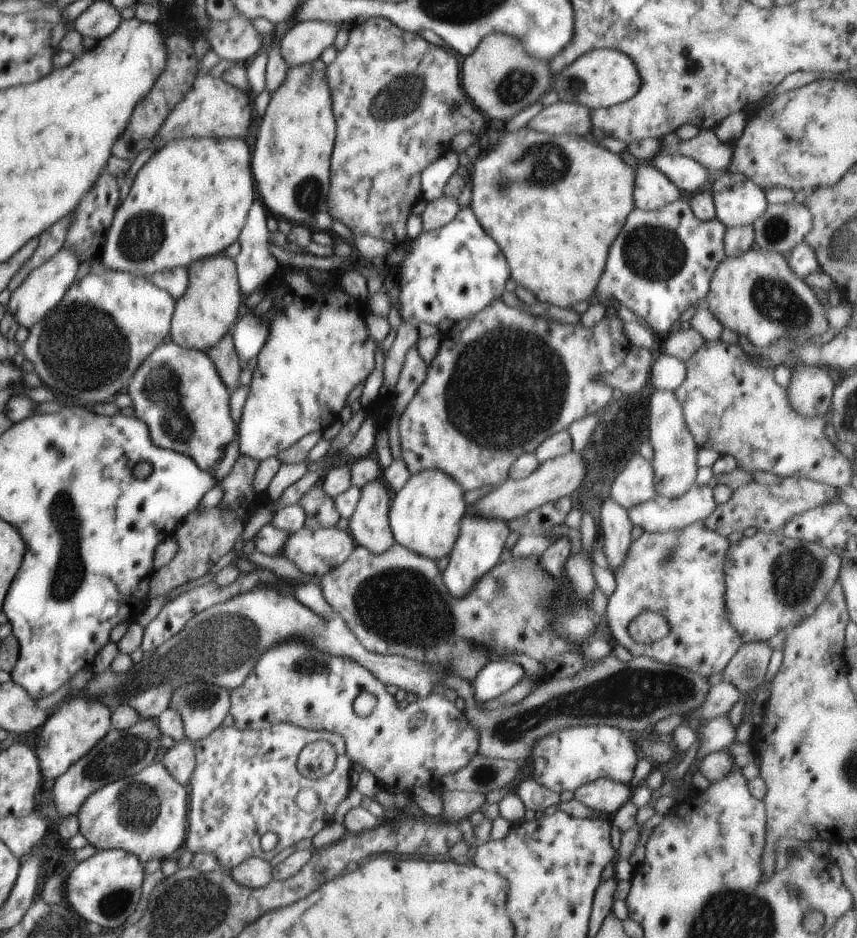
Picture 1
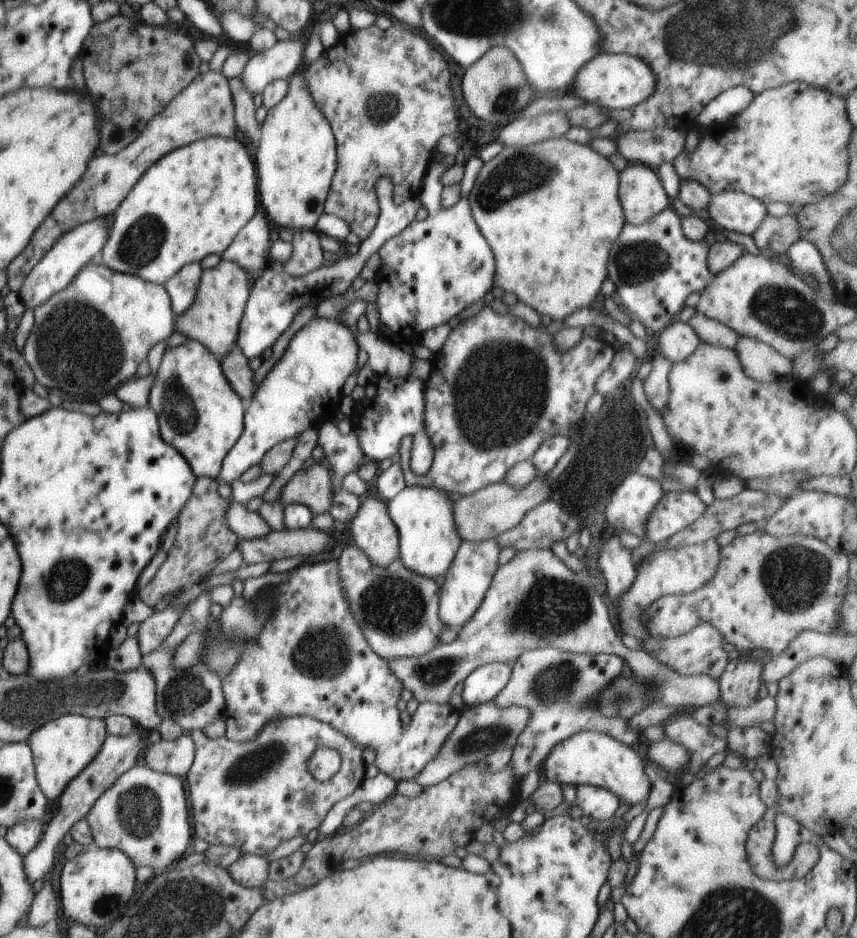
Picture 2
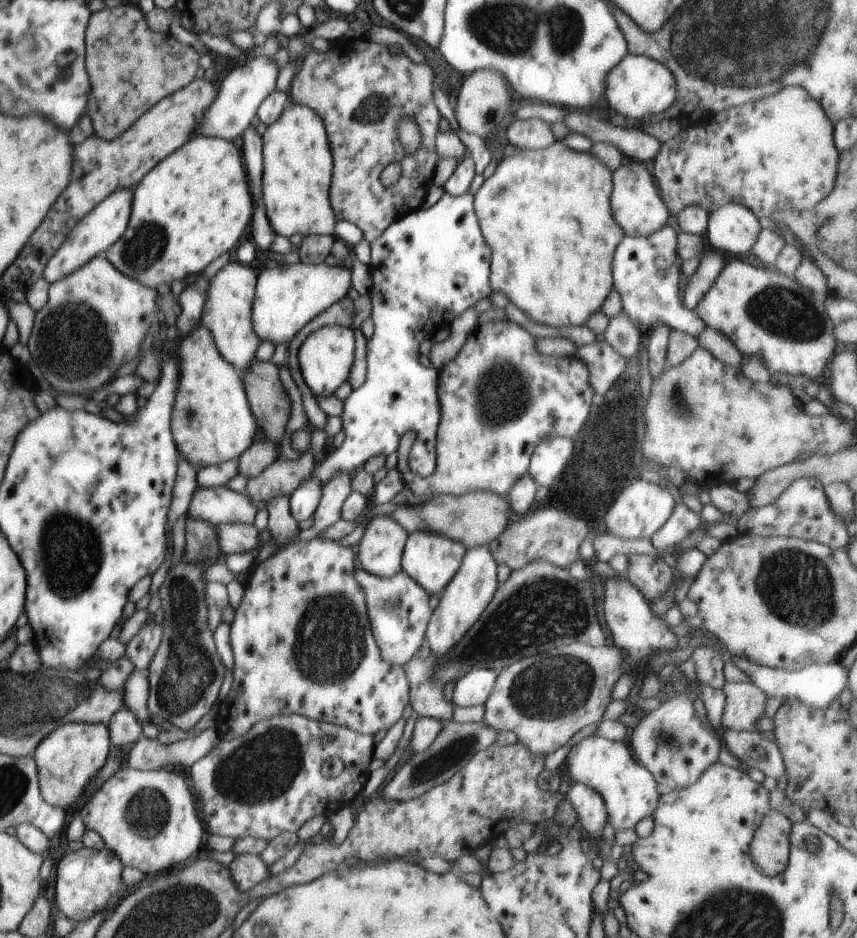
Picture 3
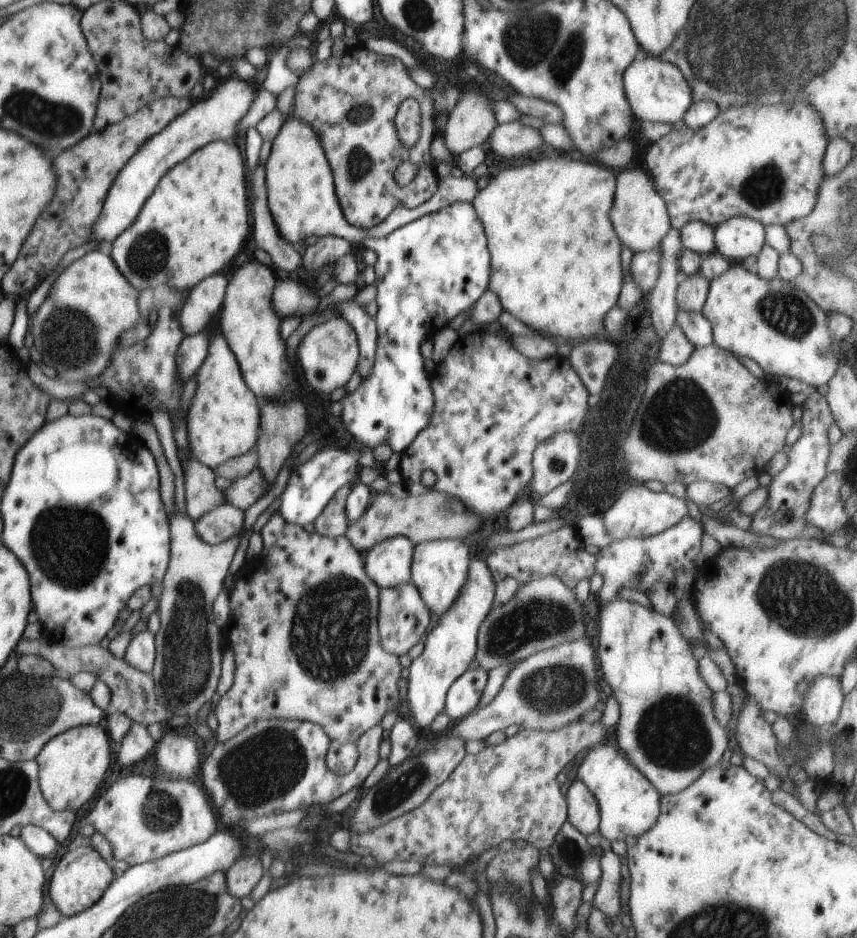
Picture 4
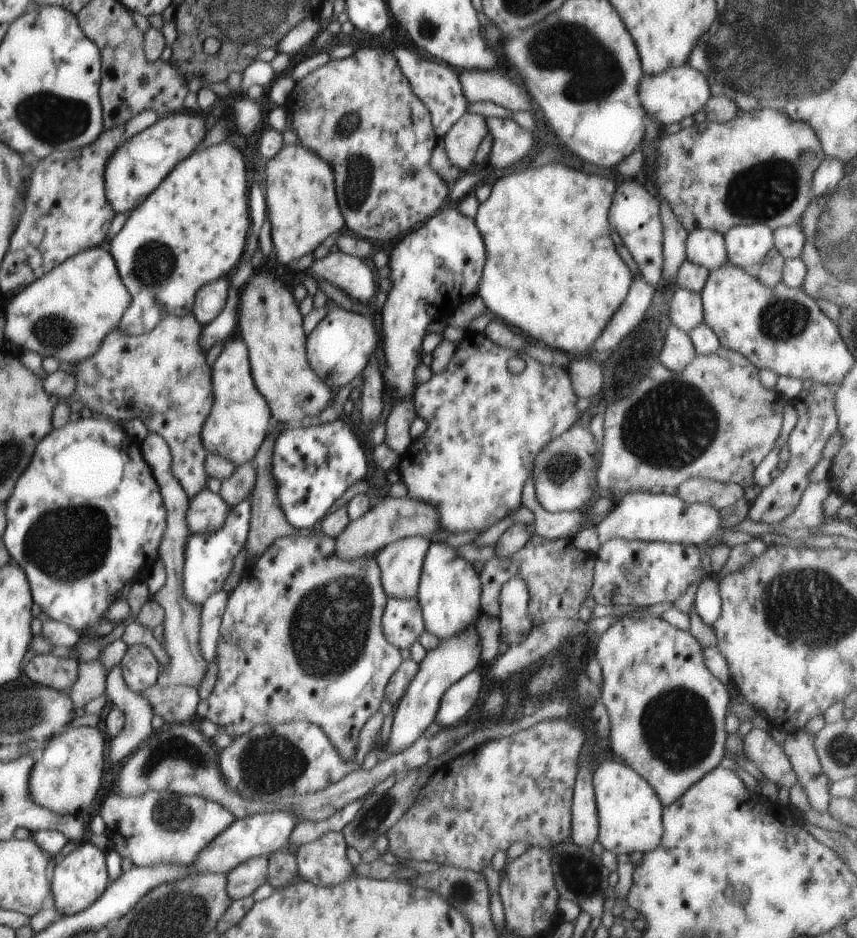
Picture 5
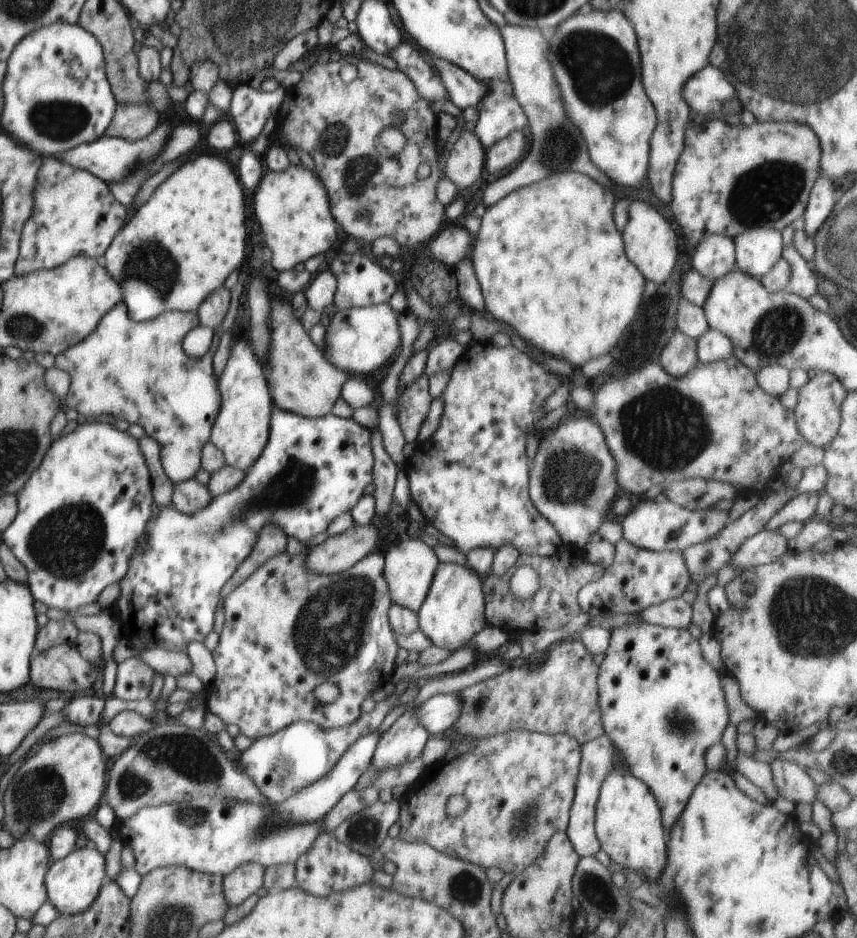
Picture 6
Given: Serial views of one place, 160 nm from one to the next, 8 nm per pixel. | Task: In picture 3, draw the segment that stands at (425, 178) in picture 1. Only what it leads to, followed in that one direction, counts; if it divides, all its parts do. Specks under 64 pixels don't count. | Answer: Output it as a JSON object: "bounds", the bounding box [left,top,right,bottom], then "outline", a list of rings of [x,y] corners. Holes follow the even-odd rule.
{"bounds":[290,192,491,522],"outline":[[[444,192],[441,198],[430,208],[416,209],[395,220],[386,230],[370,243],[371,317],[374,322],[374,333],[367,342],[367,377],[360,388],[343,401],[343,444],[328,452],[324,462],[315,465],[312,478],[304,481],[290,496],[291,515],[297,522],[312,518],[321,499],[323,484],[331,480],[334,474],[354,472],[370,458],[376,455],[386,457],[397,452],[400,437],[412,435],[416,446],[410,454],[410,467],[421,476],[433,473],[436,466],[437,428],[440,420],[440,403],[437,393],[438,370],[424,367],[419,361],[419,346],[438,328],[450,326],[457,316],[478,300],[490,297],[491,284],[491,248],[485,241],[474,210],[473,194],[468,192],[460,196],[452,196]]]}

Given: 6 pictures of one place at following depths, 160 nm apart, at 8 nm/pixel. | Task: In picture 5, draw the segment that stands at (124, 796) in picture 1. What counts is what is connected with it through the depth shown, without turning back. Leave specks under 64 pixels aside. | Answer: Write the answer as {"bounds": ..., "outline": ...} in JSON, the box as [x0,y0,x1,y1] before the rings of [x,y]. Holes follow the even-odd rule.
{"bounds":[100,790,236,868],"outline":[[[152,790],[144,796],[130,798],[110,794],[102,803],[100,816],[121,859],[130,858],[134,866],[142,868],[154,868],[158,864],[194,864],[198,854],[202,854],[202,850],[206,850],[212,840],[218,838],[236,820],[234,812],[228,812],[220,804],[206,798]]]}

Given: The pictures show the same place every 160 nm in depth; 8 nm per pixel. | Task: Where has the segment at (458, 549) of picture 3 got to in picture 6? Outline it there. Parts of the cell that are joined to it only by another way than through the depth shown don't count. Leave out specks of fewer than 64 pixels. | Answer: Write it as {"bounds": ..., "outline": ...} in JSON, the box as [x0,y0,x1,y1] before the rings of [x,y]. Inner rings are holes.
{"bounds":[417,560,488,652],"outline":[[[447,560],[438,563],[427,597],[417,612],[419,629],[434,645],[456,652],[488,624],[482,584],[480,574],[468,565]]]}

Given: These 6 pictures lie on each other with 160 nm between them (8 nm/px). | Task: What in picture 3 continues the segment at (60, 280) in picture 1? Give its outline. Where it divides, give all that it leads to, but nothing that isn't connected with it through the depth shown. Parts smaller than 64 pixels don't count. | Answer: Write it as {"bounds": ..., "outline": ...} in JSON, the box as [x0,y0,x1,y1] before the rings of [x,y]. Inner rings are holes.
{"bounds":[42,188,133,284],"outline":[[[133,188],[117,189],[108,195],[97,207],[94,207],[86,216],[83,216],[62,241],[54,256],[46,263],[42,278],[50,284],[67,277],[87,262],[90,262],[96,255],[104,254],[111,244],[124,234],[128,228],[128,221],[131,215]]]}

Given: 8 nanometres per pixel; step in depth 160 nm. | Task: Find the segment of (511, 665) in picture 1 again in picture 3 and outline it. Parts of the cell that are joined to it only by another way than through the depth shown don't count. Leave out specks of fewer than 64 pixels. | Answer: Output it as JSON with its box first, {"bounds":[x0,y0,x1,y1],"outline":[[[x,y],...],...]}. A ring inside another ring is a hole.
{"bounds":[449,668,498,706],"outline":[[[473,668],[458,679],[455,688],[449,690],[449,698],[456,706],[485,704],[493,691],[498,673],[493,668]]]}

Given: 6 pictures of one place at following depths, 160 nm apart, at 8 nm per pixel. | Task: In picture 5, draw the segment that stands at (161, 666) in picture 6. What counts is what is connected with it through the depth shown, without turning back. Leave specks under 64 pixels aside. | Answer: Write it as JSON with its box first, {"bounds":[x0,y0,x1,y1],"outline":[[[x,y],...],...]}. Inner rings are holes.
{"bounds":[198,589,229,664],"outline":[[[222,589],[218,594],[210,596],[201,609],[201,624],[198,644],[200,644],[200,654],[210,664],[217,654],[220,628],[223,612],[226,609],[229,593]]]}

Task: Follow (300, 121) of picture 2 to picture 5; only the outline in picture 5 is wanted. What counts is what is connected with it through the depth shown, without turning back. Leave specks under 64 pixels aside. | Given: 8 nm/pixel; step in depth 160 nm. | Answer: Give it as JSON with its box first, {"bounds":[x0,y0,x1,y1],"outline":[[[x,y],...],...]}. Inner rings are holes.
{"bounds":[262,143,345,266],"outline":[[[300,143],[286,144],[282,150],[269,159],[264,166],[265,181],[262,184],[266,199],[266,212],[270,221],[272,243],[278,262],[284,266],[292,265],[293,260],[299,260],[315,250],[332,234],[339,233],[344,228],[345,221],[340,213],[336,198],[334,172],[320,156],[312,150],[304,148]]]}

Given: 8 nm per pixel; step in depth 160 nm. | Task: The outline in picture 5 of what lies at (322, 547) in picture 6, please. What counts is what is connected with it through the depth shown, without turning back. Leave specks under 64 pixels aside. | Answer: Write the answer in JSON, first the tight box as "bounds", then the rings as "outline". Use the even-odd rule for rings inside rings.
{"bounds":[334,496,440,562],"outline":[[[386,496],[374,508],[370,508],[364,516],[360,516],[346,526],[346,529],[335,539],[334,554],[338,560],[350,562],[350,560],[356,560],[357,557],[377,554],[388,544],[407,537],[422,536],[430,541],[438,529],[440,529],[440,524],[437,524],[437,512],[432,504],[412,500],[409,497]]]}

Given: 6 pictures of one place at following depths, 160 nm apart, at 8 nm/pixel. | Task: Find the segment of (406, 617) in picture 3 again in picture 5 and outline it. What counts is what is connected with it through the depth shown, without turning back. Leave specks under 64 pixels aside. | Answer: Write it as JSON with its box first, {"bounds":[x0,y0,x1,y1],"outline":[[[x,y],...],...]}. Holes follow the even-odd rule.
{"bounds":[382,598,425,649],"outline":[[[388,598],[382,616],[384,637],[398,649],[410,649],[425,632],[423,614],[417,598]]]}

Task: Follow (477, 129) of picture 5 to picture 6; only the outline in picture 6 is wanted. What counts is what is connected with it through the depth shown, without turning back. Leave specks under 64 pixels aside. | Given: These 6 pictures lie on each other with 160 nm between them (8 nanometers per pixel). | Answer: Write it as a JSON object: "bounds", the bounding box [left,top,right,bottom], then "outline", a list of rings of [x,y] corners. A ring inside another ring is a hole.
{"bounds":[442,117,485,191],"outline":[[[463,117],[457,122],[461,127],[460,137],[446,155],[442,169],[443,174],[462,191],[480,178],[485,166],[485,148],[477,135],[466,129]]]}

